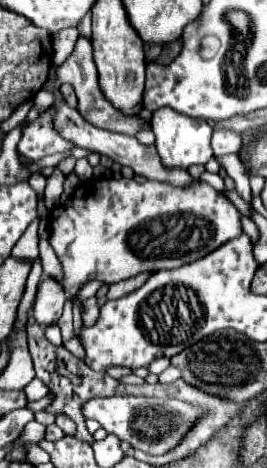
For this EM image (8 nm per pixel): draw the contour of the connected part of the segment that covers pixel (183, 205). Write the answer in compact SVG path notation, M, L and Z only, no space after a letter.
M90 180L82 182L66 204L52 210L52 232L50 246L58 254L64 266L64 288L66 294L74 296L86 282L102 280L104 284L114 284L128 280L144 270L164 270L190 264L214 252L226 240L234 240L242 234L242 216L238 208L222 196L218 190L202 180L196 180L184 188L148 180L138 184L136 180Z

